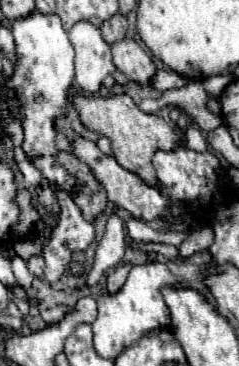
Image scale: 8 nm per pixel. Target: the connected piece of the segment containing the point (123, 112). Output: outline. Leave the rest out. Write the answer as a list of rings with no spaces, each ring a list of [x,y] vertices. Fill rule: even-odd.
[[[73,94],[73,104],[79,110],[81,122],[89,128],[95,130],[97,134],[105,134],[111,138],[113,142],[113,156],[117,158],[117,162],[127,168],[129,172],[135,172],[141,180],[147,180],[147,184],[151,184],[151,188],[163,188],[157,182],[155,176],[155,166],[151,164],[151,156],[157,150],[163,152],[171,152],[179,146],[179,136],[175,134],[175,130],[163,122],[163,118],[155,116],[155,114],[143,114],[137,104],[127,96],[127,94],[119,94],[119,96],[111,96],[111,98],[101,98],[101,96],[79,96]]]

